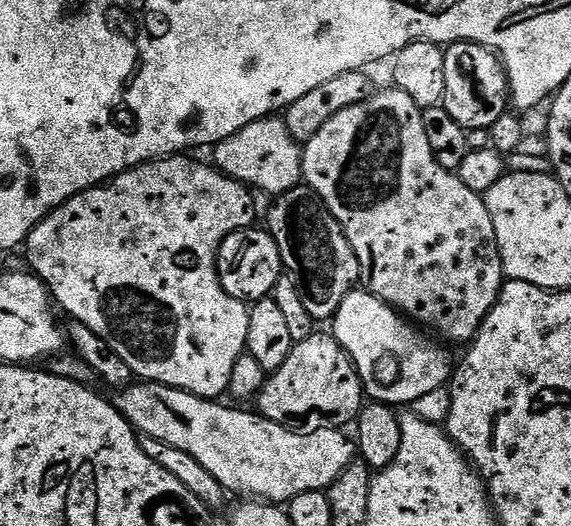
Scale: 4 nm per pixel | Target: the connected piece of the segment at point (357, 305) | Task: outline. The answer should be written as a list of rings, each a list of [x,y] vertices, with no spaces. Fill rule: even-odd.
[[[354,288],[345,297],[343,304],[339,304],[331,325],[333,337],[345,349],[361,377],[362,391],[372,401],[384,402],[386,406],[394,408],[405,408],[401,406],[408,402],[409,405],[416,404],[425,393],[450,385],[455,362],[449,359],[448,352],[444,350],[446,347],[436,346],[428,333],[422,332],[368,290]]]

